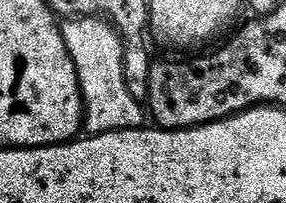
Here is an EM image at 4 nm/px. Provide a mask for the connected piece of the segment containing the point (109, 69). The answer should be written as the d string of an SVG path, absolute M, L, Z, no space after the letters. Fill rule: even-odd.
M99 16L72 17L62 23L61 29L69 56L73 56L73 64L77 68L79 87L83 93L83 125L86 133L108 134L118 130L144 129L145 106L127 87L127 73L123 70L125 42L119 31Z

